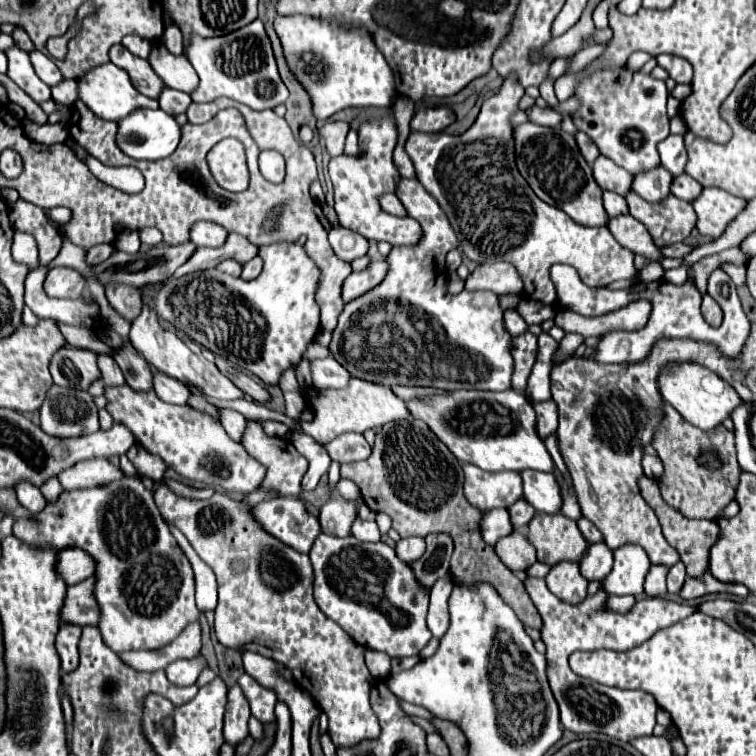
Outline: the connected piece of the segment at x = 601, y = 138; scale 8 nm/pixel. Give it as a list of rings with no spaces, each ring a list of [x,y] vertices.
[[[605,68],[585,78],[575,96],[581,100],[581,108],[571,114],[575,126],[589,134],[599,146],[601,154],[611,158],[617,166],[627,172],[643,174],[657,168],[659,154],[657,144],[669,136],[669,116],[667,116],[667,88],[663,80],[655,80],[643,72],[629,68]]]

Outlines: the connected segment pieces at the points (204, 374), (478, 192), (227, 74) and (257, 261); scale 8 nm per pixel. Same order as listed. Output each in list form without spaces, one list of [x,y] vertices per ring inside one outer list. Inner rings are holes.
[[[149,292],[143,296],[143,312],[141,316],[131,324],[131,332],[129,332],[129,338],[131,338],[131,344],[135,346],[135,350],[153,366],[157,368],[159,372],[171,376],[171,378],[177,378],[185,384],[189,384],[191,388],[197,388],[199,392],[203,392],[207,398],[213,398],[213,400],[237,400],[237,398],[245,398],[245,394],[227,378],[223,376],[217,366],[209,360],[205,360],[203,356],[197,356],[193,354],[187,344],[175,334],[175,332],[165,332],[161,328],[161,324],[157,322],[155,314],[147,308],[147,302],[151,306],[151,298],[149,298]]]
[[[509,76],[509,78],[505,78],[499,94],[495,94],[483,102],[475,124],[467,132],[463,132],[459,136],[451,136],[445,132],[441,132],[441,134],[411,132],[409,140],[405,144],[405,150],[415,164],[419,182],[425,186],[425,190],[439,202],[439,206],[447,214],[465,256],[469,260],[473,260],[475,264],[497,262],[497,260],[515,264],[515,268],[521,274],[523,284],[525,284],[523,294],[531,300],[537,300],[543,304],[555,304],[557,294],[555,294],[555,286],[549,278],[549,268],[557,262],[571,264],[579,272],[581,280],[591,288],[601,288],[615,280],[629,280],[629,282],[633,282],[633,286],[639,284],[639,270],[633,264],[635,254],[631,250],[625,250],[605,226],[601,226],[601,228],[581,226],[581,224],[573,222],[563,210],[557,210],[555,206],[549,206],[547,202],[539,200],[535,196],[535,192],[531,190],[531,186],[521,176],[521,172],[517,170],[511,116],[515,112],[519,112],[519,100],[523,98],[523,94],[525,94],[525,90],[523,90],[523,86],[519,86],[517,78]]]
[[[257,18],[249,26],[235,30],[233,34],[225,34],[219,38],[193,38],[187,50],[187,58],[199,74],[199,88],[191,94],[193,102],[207,102],[219,96],[233,98],[241,104],[247,104],[253,110],[275,108],[289,98],[289,90],[285,88],[269,36],[265,34],[263,22]]]
[[[257,256],[257,258],[249,260],[247,264],[243,264],[243,274],[241,274],[241,278],[243,278],[243,280],[253,280],[253,278],[257,278],[257,274],[261,274],[261,270],[263,270],[263,262],[261,262],[261,258]]]

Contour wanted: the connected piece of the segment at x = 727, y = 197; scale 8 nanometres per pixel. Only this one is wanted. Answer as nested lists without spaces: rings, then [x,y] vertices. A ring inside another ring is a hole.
[[[703,188],[701,196],[693,202],[693,208],[697,212],[697,230],[707,236],[707,238],[719,238],[721,232],[725,230],[725,226],[745,208],[747,200],[745,198],[737,198],[733,194],[729,194],[727,190],[721,188]]]

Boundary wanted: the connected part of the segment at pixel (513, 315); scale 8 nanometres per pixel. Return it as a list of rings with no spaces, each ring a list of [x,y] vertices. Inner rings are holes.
[[[505,310],[505,326],[511,332],[511,336],[523,334],[527,330],[527,322],[521,318],[517,310]]]

